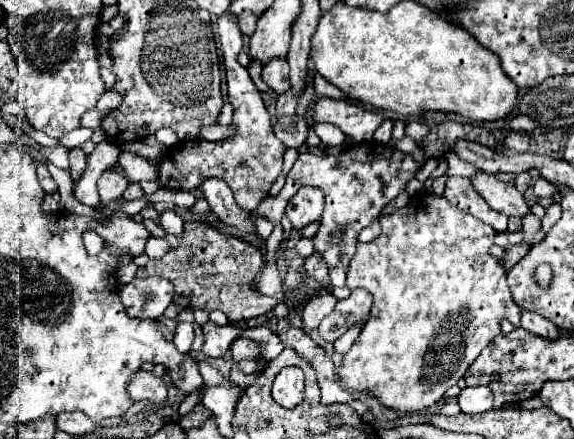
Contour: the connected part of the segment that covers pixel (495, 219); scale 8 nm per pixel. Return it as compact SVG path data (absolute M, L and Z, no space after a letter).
M449 177L445 183L445 197L451 205L459 207L461 211L471 213L473 217L477 217L483 223L489 223L491 227L495 227L495 231L505 233L507 231L507 217L493 211L483 197L475 191L473 183L465 177Z

